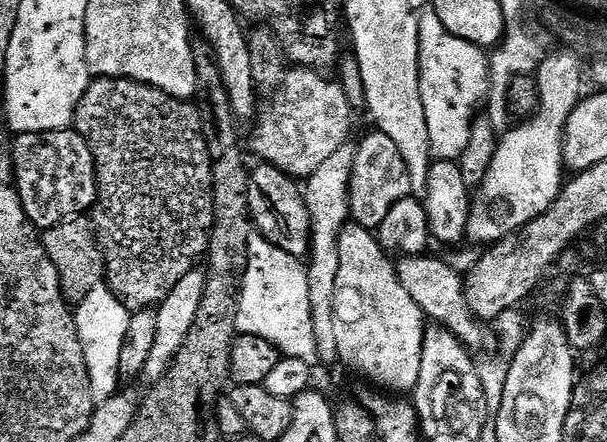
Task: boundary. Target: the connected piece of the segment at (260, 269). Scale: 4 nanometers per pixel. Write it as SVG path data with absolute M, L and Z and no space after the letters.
M260 235L248 239L248 255L248 267L238 299L238 333L268 339L282 357L313 362L318 357L318 344L312 327L312 307L308 303L307 266Z

